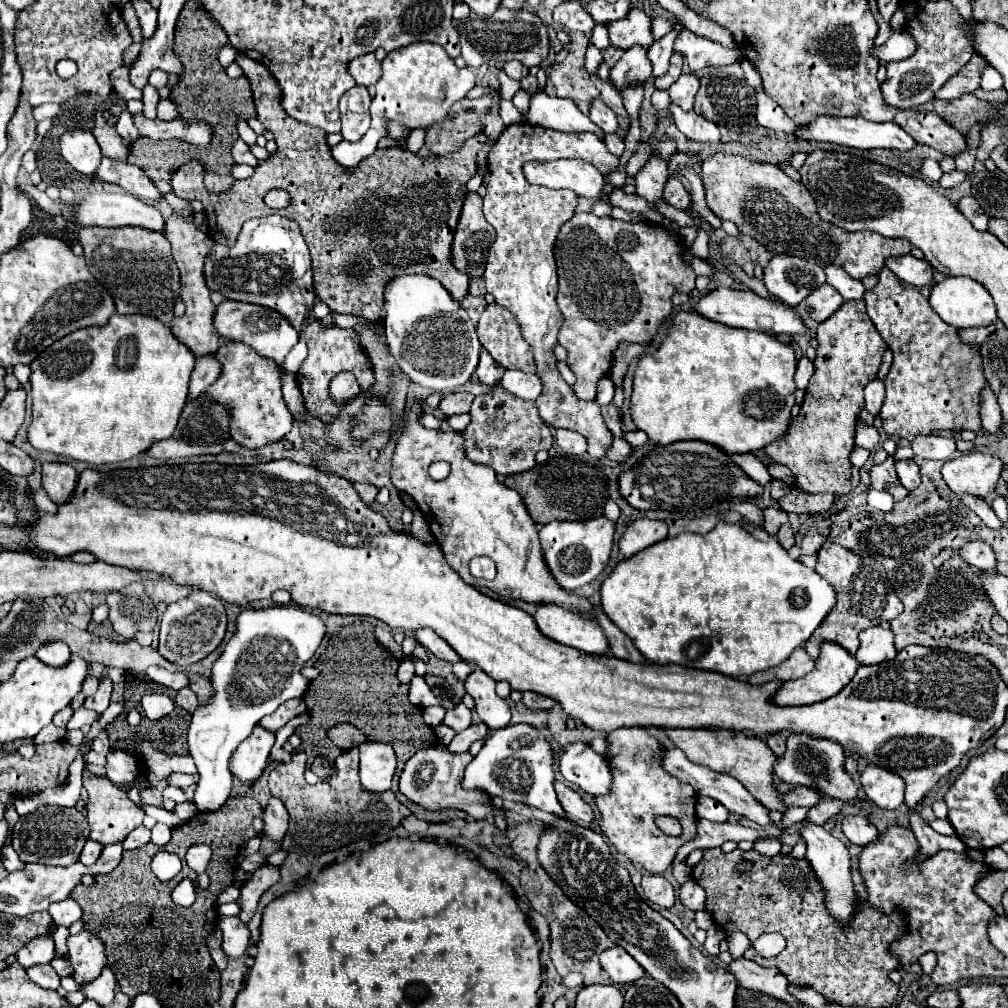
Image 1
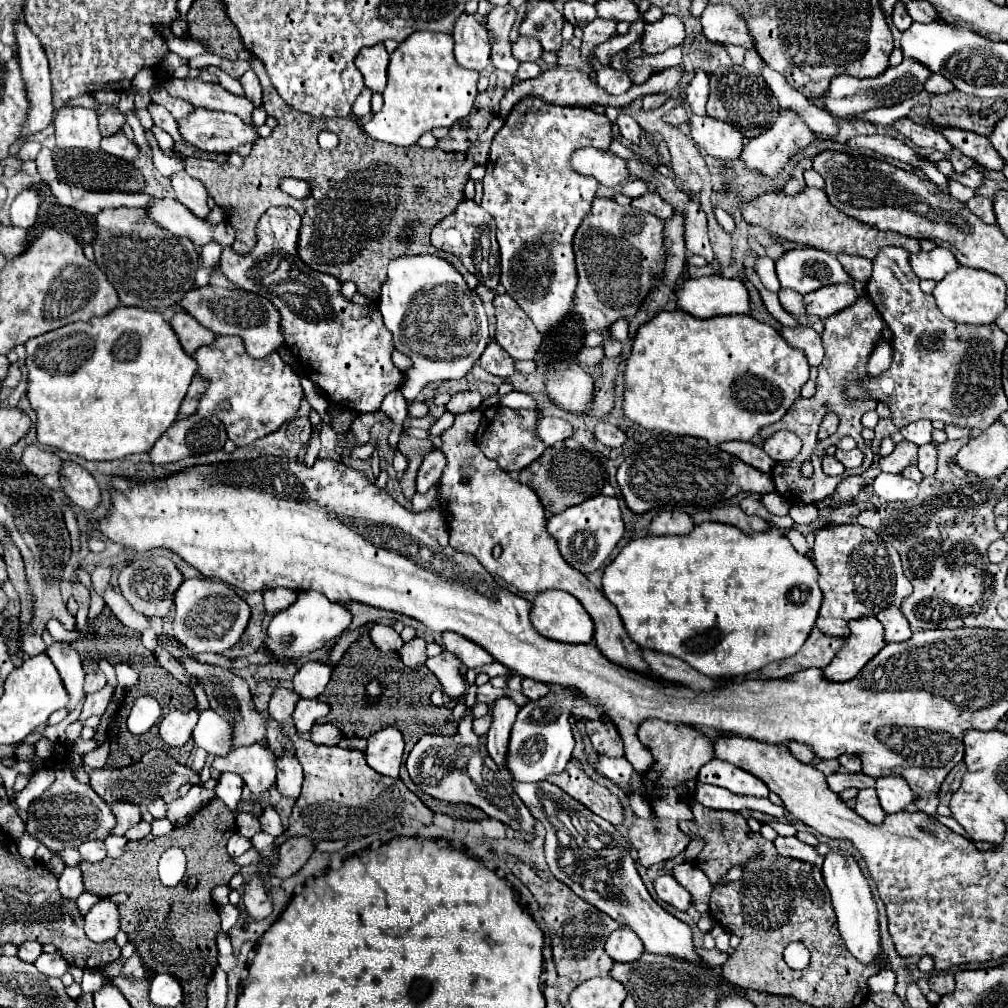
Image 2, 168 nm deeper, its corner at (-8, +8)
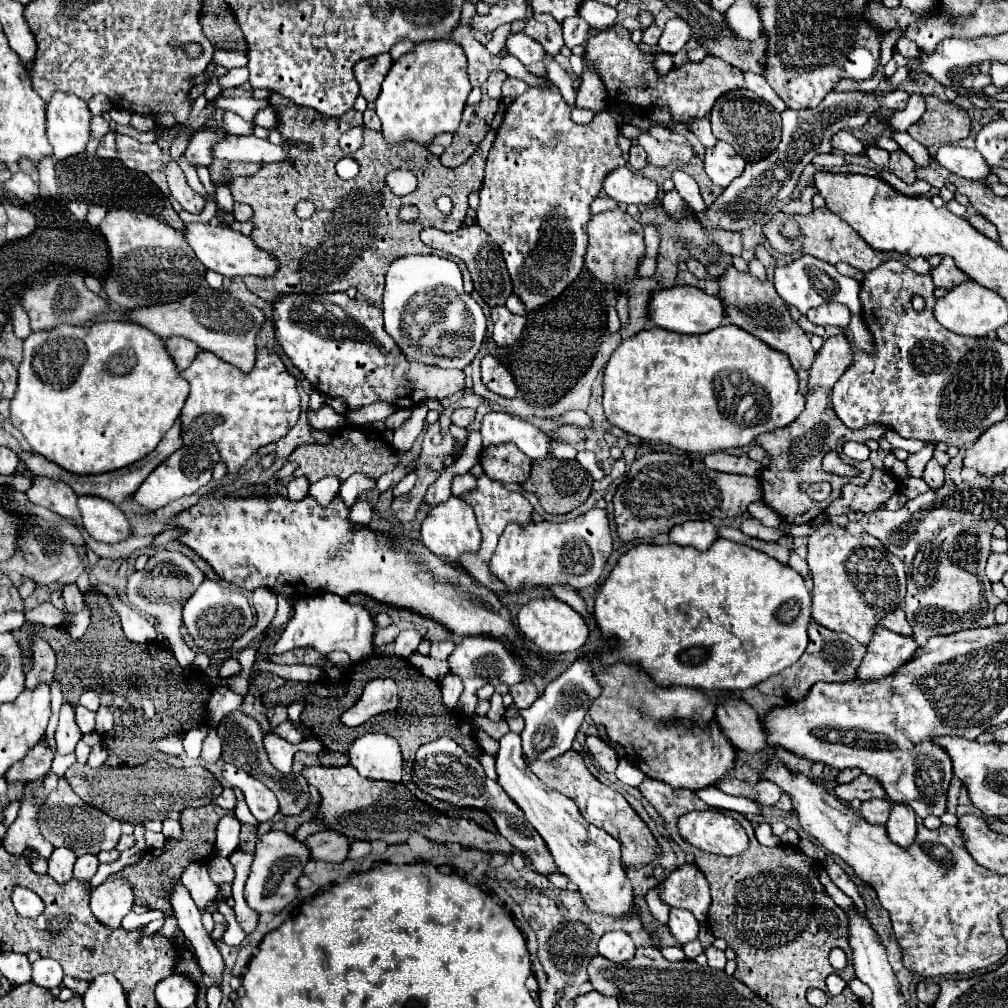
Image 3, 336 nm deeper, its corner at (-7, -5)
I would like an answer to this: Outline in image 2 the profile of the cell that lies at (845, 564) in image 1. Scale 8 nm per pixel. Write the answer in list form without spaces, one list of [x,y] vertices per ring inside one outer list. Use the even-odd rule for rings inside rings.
[[[833,525],[829,529],[817,529],[815,531],[815,545],[813,545],[813,563],[819,569],[819,587],[823,591],[823,603],[817,617],[817,629],[829,637],[845,637],[849,635],[847,623],[851,619],[869,617],[881,613],[889,605],[901,605],[905,597],[911,593],[911,583],[903,577],[901,559],[885,545],[871,529],[865,529],[861,525]]]

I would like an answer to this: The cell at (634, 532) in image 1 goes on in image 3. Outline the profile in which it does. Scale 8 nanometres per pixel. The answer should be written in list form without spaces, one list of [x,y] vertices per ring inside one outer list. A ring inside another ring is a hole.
[[[684,522],[680,526],[674,526],[668,534],[670,542],[680,546],[694,546],[698,550],[708,550],[712,542],[718,538],[718,528],[712,522]]]

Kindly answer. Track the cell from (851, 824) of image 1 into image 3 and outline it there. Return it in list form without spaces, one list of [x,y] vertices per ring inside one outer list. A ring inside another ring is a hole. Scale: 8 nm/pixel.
[[[884,798],[884,800],[866,800],[866,802],[862,802],[860,812],[862,812],[864,820],[870,822],[870,824],[886,824],[888,814],[890,814],[890,806],[892,806],[892,802],[888,798]]]

